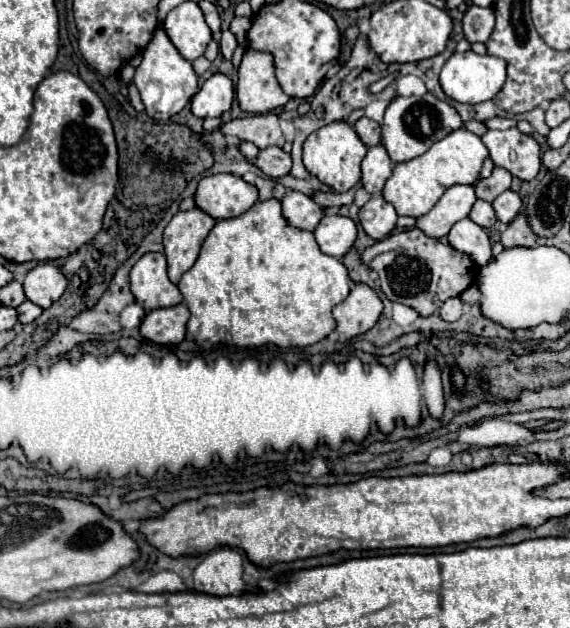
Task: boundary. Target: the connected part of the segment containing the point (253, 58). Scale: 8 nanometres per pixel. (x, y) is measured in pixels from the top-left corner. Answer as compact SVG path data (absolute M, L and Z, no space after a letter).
M233 18L229 30L235 34L237 44L243 48L243 58L239 64L239 80L237 80L237 102L241 106L241 110L251 112L251 114L265 114L277 108L283 108L289 100L289 96L281 90L277 78L275 78L275 64L273 64L273 56L269 56L269 52L261 52L261 50L253 50L247 38L247 32L251 28L251 18Z

